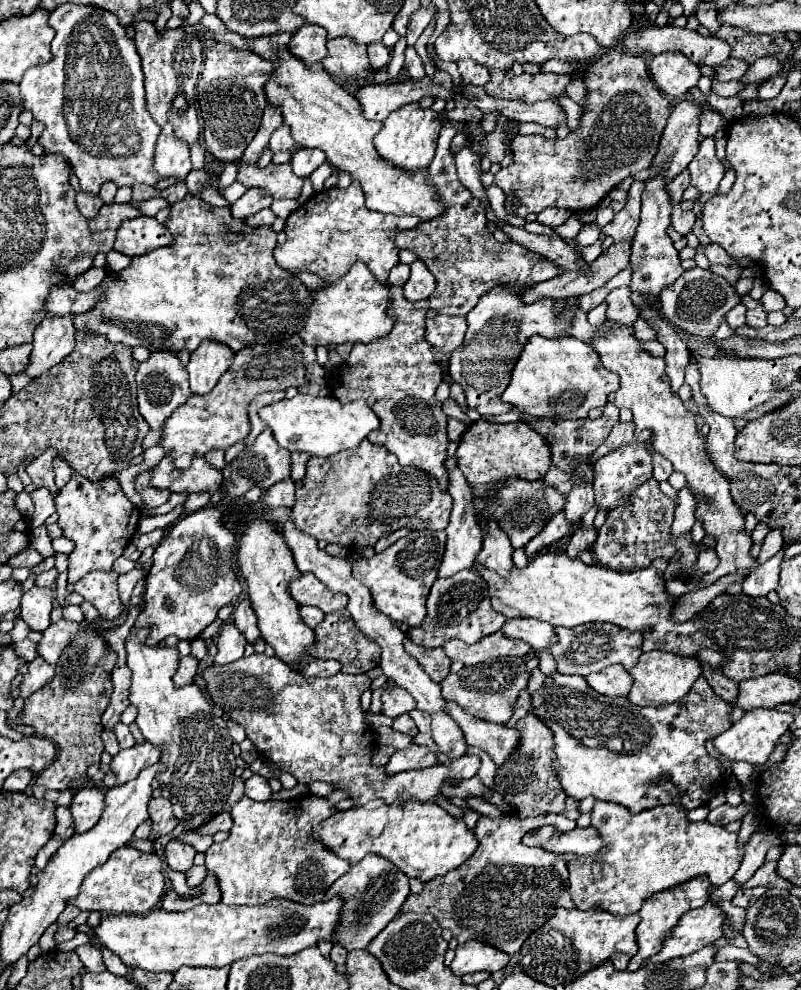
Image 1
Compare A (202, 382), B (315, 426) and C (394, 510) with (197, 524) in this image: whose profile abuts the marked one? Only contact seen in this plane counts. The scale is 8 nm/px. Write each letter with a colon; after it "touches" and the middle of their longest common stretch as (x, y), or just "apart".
A: apart
B: apart
C: apart

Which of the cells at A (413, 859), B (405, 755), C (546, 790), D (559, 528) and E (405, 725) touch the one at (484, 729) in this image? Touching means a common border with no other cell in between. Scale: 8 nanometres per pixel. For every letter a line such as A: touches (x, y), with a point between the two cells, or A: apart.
A: apart
B: apart
C: touches (514, 750)
D: apart
E: apart

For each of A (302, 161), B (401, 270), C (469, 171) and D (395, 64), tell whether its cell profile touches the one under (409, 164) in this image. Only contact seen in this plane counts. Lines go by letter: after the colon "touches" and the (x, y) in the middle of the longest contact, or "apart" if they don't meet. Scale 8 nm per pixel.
A: apart
B: apart
C: apart
D: apart

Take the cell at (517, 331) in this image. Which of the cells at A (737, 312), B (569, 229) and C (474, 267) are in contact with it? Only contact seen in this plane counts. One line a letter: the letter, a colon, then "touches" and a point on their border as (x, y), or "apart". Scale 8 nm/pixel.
A: apart
B: apart
C: touches (491, 291)

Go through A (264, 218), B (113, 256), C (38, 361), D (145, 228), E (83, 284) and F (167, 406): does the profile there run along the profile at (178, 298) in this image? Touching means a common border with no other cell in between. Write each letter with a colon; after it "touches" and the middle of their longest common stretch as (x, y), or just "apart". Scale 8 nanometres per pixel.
A: touches (257, 226)
B: touches (122, 268)
C: touches (72, 323)
D: touches (160, 246)
E: touches (103, 278)
F: touches (164, 350)

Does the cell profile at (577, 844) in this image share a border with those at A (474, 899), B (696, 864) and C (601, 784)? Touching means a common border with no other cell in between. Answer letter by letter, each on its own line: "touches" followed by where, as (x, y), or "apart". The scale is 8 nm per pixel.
A: touches (539, 828)
B: touches (599, 834)
C: apart

